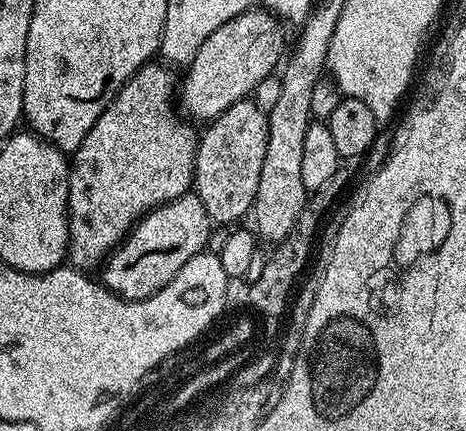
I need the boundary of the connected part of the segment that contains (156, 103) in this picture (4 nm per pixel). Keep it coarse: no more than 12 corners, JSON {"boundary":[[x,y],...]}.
{"boundary":[[157,60],[69,168],[67,258],[92,271],[190,193],[199,134]]}

